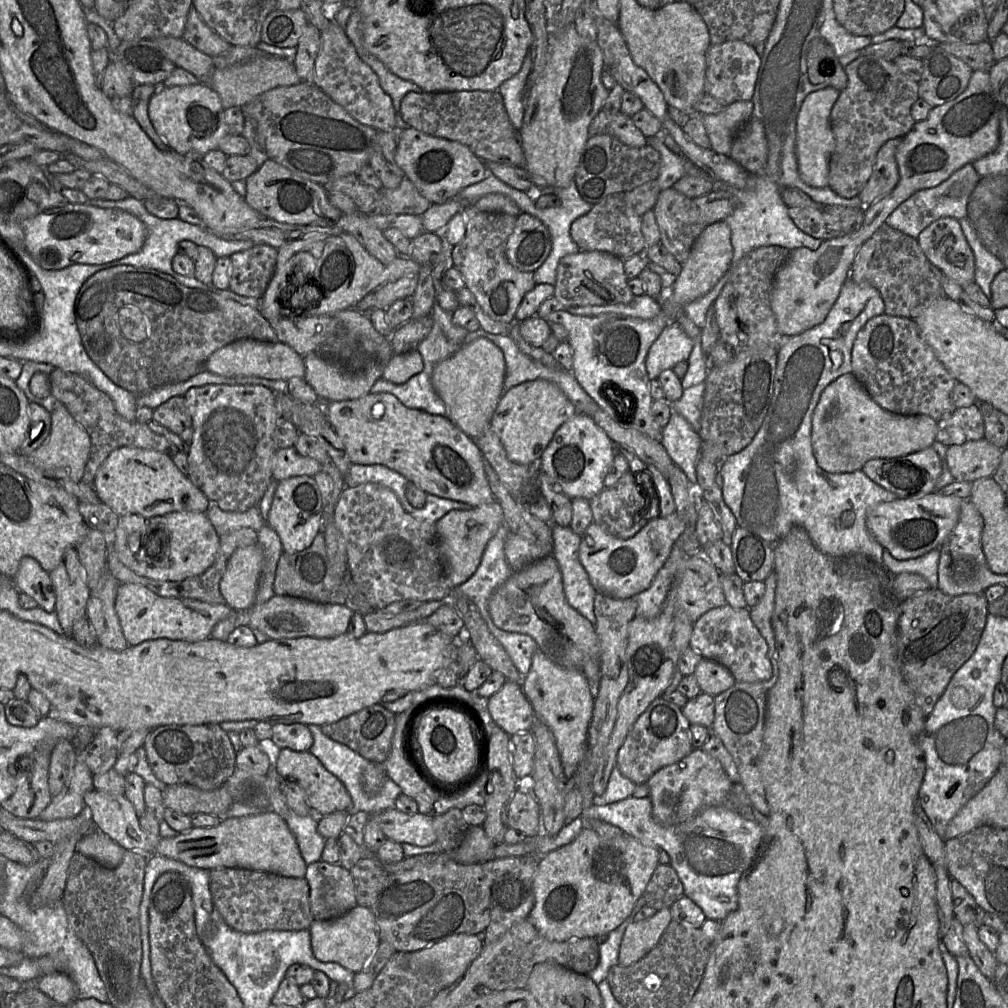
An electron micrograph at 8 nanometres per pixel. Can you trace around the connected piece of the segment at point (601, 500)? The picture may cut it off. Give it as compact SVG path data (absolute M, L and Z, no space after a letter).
M630 470L625 472L618 482L609 488L603 488L590 500L593 522L600 525L612 536L629 539L637 534L649 521L648 499L636 483Z

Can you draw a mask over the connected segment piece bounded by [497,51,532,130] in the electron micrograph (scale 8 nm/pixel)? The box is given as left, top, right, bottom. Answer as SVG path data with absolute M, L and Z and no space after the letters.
M531 53L526 55L520 70L497 89L501 94L508 117L516 130L522 126L527 79L532 68Z

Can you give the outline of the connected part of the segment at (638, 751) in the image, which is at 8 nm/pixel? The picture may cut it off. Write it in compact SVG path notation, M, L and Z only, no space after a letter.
M661 696L656 698L639 716L618 751L617 766L621 773L636 785L645 784L658 770L689 755L694 750L690 726L681 708Z

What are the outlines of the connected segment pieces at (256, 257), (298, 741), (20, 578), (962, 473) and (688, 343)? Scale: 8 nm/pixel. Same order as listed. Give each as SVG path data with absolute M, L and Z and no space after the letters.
M254 244L250 249L232 254L228 289L240 296L260 299L273 276L277 250Z
M272 724L270 746L273 749L289 748L294 751L308 751L313 744L313 736L306 724Z
M25 556L20 560L14 585L20 593L33 598L38 607L47 613L55 610L56 596L50 575L34 558Z
M982 438L948 447L946 463L956 481L990 478L998 469L1003 449Z
M678 325L665 328L648 350L645 366L650 381L658 379L660 373L682 361L687 361L694 346L690 338Z

